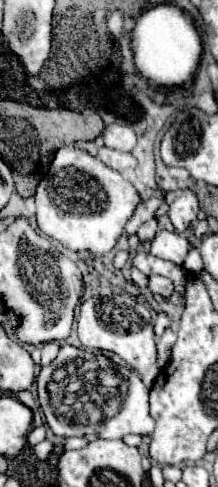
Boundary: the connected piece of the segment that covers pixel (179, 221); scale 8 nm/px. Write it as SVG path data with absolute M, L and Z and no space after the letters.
M191 190L179 192L169 206L169 218L177 232L185 232L189 224L197 220L197 212L199 212L199 200Z

